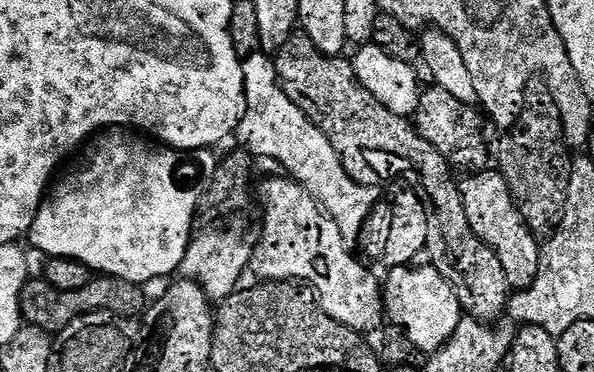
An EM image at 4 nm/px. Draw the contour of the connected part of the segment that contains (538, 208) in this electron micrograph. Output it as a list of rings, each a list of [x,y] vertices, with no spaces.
[[[541,78],[531,79],[524,92],[522,112],[509,128],[506,140],[496,147],[496,167],[508,181],[514,203],[520,209],[530,232],[545,241],[558,231],[568,205],[568,185],[572,151],[568,146],[562,114]]]

